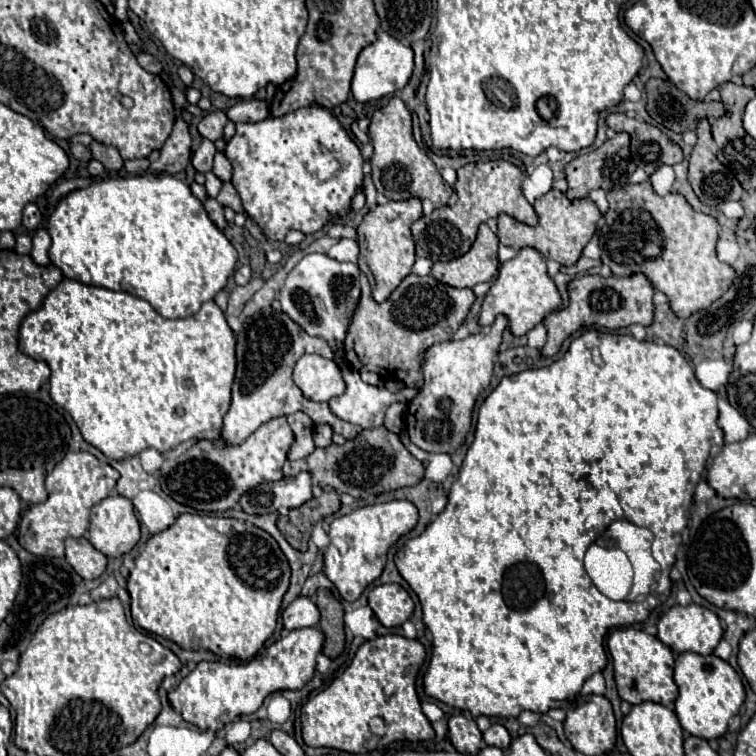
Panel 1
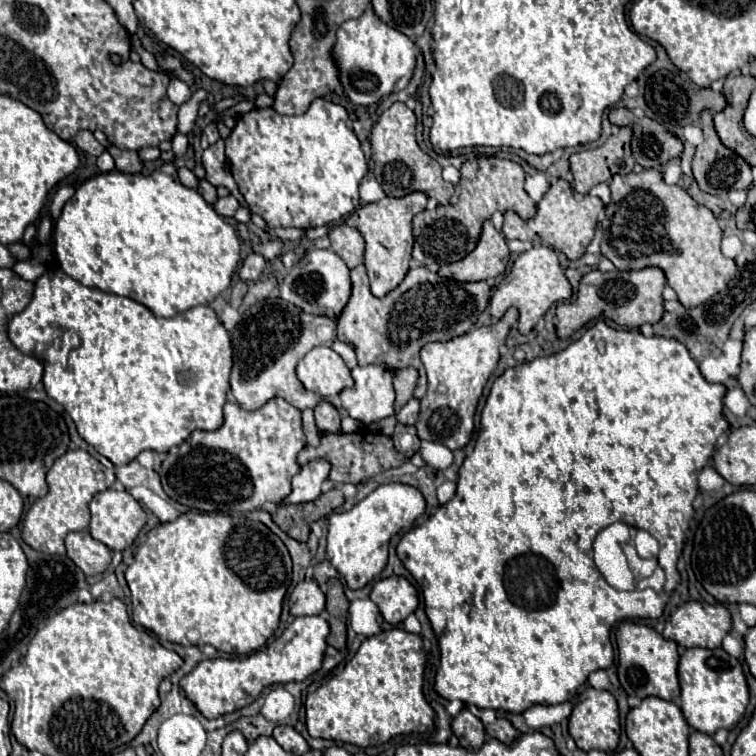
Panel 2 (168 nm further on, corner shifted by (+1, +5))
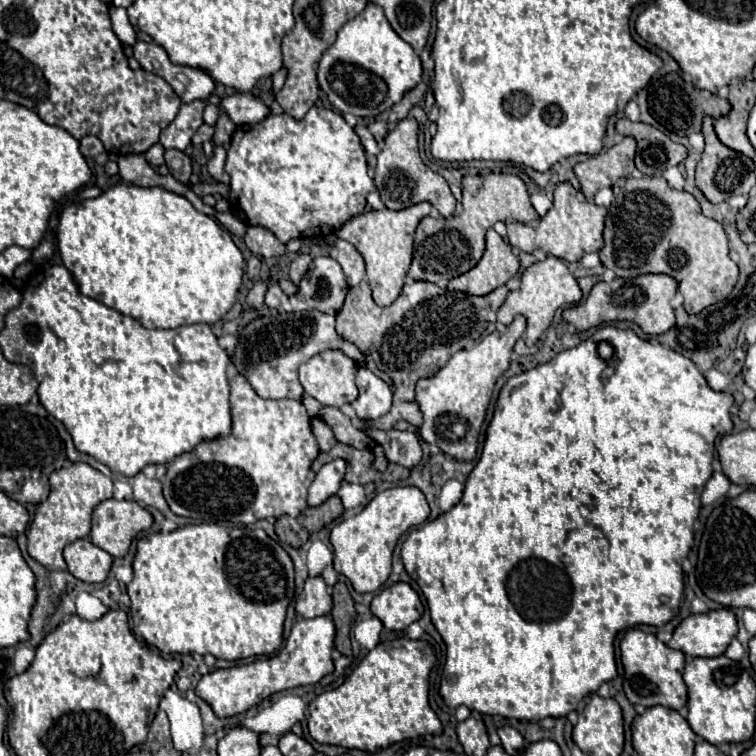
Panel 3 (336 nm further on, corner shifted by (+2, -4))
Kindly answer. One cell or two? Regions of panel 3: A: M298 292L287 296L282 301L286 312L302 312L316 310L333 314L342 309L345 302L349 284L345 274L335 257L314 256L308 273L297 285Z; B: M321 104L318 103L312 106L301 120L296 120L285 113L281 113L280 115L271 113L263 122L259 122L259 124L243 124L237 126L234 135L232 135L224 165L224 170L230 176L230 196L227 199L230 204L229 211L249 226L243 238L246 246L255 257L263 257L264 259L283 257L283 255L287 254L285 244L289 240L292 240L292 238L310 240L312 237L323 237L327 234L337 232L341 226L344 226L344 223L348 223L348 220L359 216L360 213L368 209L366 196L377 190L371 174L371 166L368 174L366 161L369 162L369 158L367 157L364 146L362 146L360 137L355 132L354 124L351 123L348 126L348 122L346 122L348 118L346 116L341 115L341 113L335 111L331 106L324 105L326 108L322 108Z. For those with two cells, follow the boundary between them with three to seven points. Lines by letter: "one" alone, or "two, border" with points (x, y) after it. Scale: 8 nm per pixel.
A: one
B: two, border (249, 226), (260, 225), (265, 227), (284, 244)

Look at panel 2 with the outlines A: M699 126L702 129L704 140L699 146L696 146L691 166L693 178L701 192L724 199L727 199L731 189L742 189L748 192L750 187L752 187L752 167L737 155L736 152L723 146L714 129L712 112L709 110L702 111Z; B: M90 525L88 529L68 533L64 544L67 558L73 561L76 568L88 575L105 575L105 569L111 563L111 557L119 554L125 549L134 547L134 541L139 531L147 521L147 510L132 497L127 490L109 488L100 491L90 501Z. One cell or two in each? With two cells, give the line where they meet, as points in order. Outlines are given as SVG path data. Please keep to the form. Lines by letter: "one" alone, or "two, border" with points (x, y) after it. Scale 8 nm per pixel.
A: one
B: two, border (88, 529), (88, 532), (94, 538), (100, 540), (113, 554)

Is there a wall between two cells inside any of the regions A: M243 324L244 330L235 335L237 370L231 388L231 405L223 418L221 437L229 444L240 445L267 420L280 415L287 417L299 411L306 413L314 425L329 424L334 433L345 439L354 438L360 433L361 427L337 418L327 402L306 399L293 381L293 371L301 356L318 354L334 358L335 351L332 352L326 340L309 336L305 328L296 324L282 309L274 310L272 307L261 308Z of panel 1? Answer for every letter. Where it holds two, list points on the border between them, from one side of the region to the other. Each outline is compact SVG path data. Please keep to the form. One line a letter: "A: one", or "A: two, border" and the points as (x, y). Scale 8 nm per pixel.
A: one

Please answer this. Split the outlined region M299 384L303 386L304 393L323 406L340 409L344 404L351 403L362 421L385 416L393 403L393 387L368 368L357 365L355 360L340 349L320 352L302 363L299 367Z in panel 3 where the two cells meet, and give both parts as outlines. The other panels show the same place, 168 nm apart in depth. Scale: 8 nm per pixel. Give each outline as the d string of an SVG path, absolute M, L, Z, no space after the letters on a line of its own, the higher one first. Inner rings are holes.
M340 349L320 352L300 365L299 384L303 386L304 393L315 398L323 406L340 409L344 404L357 400L359 390L356 387L355 377L359 367L355 360Z
M360 366L356 373L355 383L356 387L358 387L359 395L357 400L351 402L351 404L360 420L380 418L390 411L393 403L393 387L389 383L363 366Z

